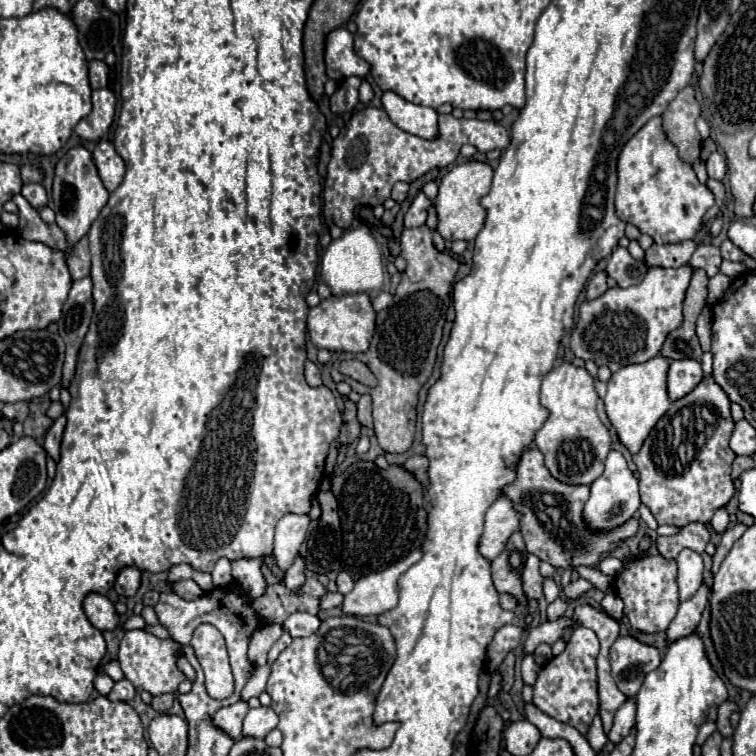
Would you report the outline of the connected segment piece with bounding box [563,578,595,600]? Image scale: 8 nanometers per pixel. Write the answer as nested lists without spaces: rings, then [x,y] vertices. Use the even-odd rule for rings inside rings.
[[[577,578],[577,580],[573,580],[569,586],[565,586],[563,588],[563,594],[567,596],[567,598],[579,598],[581,594],[587,594],[589,590],[593,590],[595,586],[589,582],[589,580],[585,580],[585,578]]]

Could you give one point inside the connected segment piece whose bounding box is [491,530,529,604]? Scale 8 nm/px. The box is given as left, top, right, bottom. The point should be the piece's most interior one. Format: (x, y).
(506, 572)

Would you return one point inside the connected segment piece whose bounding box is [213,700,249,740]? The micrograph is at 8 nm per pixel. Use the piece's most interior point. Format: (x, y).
(229, 719)

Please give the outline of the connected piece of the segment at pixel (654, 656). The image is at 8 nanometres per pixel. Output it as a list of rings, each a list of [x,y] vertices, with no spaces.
[[[625,636],[611,646],[611,670],[617,688],[625,696],[635,696],[643,684],[647,672],[655,670],[661,662],[657,648],[641,644],[639,640]]]

